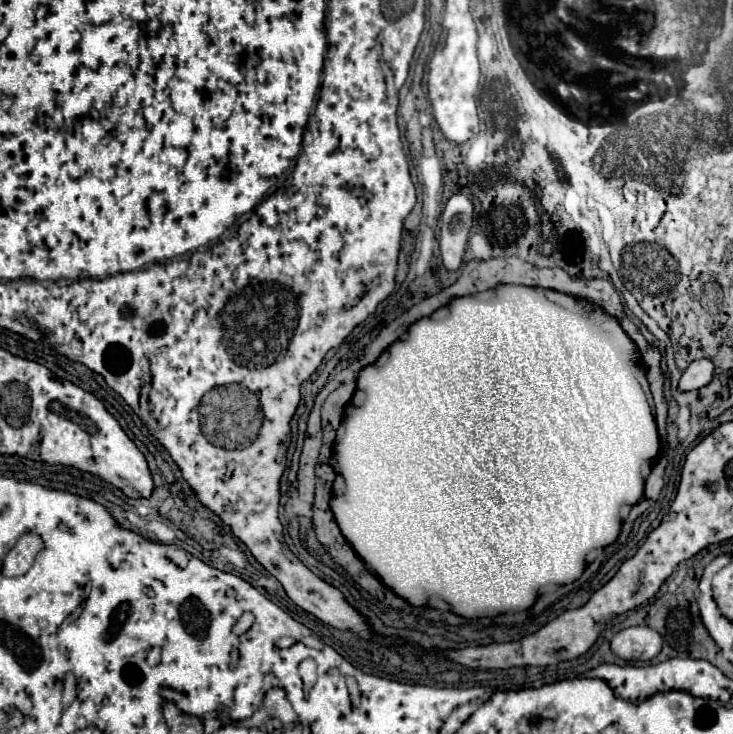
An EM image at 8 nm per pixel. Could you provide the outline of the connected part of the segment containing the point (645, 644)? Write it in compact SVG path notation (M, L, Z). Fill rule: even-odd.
M629 627L611 639L611 651L625 661L649 661L661 651L661 635L651 627Z

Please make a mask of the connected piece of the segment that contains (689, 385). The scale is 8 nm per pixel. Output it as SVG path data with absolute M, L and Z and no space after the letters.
M699 359L699 361L693 361L685 373L681 375L679 379L679 385L677 389L679 391L693 391L693 389L701 389L705 387L713 377L713 363L709 359Z

